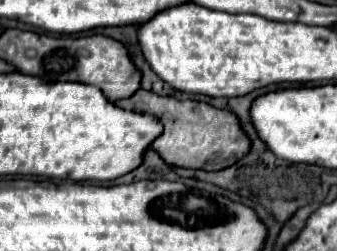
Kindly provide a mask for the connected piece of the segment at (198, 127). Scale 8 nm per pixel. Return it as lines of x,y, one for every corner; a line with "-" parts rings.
137,89
131,97
115,101
115,105
135,113
149,113
163,123
163,133
149,145
149,149
157,151
167,165
219,171
233,165
249,151
249,139
241,131
237,117
229,111
215,109
207,103
177,101
173,97
159,97
151,91

